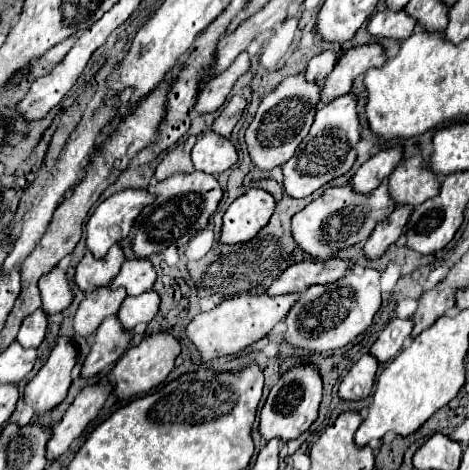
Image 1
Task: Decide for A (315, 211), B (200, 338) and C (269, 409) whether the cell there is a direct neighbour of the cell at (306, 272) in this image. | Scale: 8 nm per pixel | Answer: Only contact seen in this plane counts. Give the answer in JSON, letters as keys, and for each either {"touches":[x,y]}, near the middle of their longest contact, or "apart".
{"A":{"touches":[323,260]},"B":{"touches":[280,294]},"C":"apart"}

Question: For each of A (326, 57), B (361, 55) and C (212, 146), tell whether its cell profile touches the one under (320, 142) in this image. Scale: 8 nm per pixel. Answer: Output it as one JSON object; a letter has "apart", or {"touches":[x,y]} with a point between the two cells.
{"A":"apart","B":{"touches":[333,100]},"C":"apart"}

